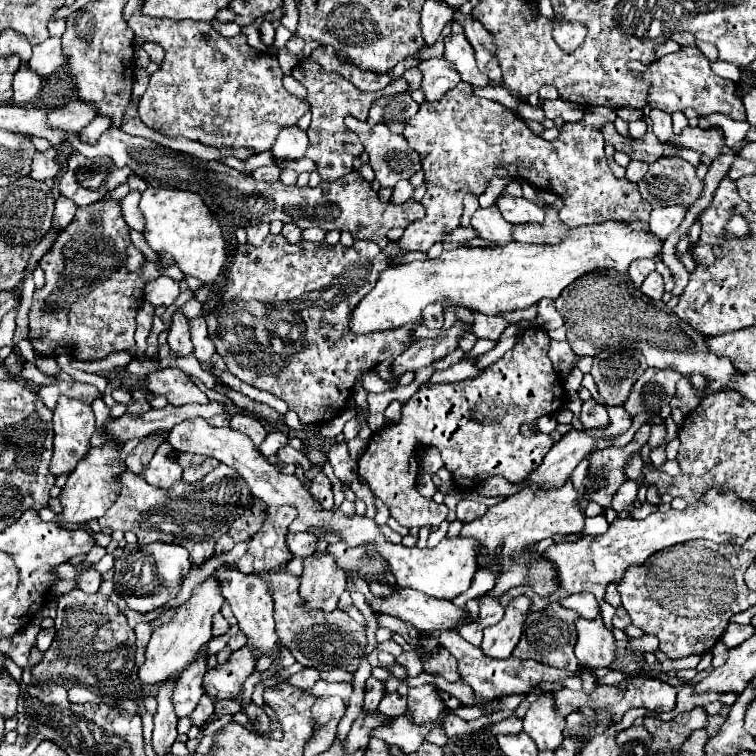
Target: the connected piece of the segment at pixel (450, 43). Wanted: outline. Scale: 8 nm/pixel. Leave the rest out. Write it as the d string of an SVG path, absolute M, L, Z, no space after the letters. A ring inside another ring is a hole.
M449 34L445 38L445 58L453 62L455 70L459 72L461 80L471 86L487 86L489 78L485 78L483 72L477 68L477 60L473 54L473 48L465 34Z

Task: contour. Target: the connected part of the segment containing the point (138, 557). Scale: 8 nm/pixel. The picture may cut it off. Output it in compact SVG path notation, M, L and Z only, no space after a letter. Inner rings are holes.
M127 544L123 548L121 558L115 562L115 594L125 598L127 606L137 612L151 612L157 608L163 608L171 598L175 598L181 590L183 576L191 570L189 552L183 546L177 544L145 544L139 546Z

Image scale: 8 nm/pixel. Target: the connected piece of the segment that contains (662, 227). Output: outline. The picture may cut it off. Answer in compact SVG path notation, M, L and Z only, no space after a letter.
M669 206L669 208L655 208L651 212L651 230L661 236L663 240L683 222L687 208L685 206Z

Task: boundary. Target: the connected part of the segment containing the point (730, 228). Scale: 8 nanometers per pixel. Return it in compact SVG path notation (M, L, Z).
M733 214L733 216L729 218L729 222L727 222L727 226L725 226L723 232L725 232L725 234L723 234L725 240L731 240L731 238L745 238L745 236L751 234L749 224L745 222L745 218L743 218L741 214Z

